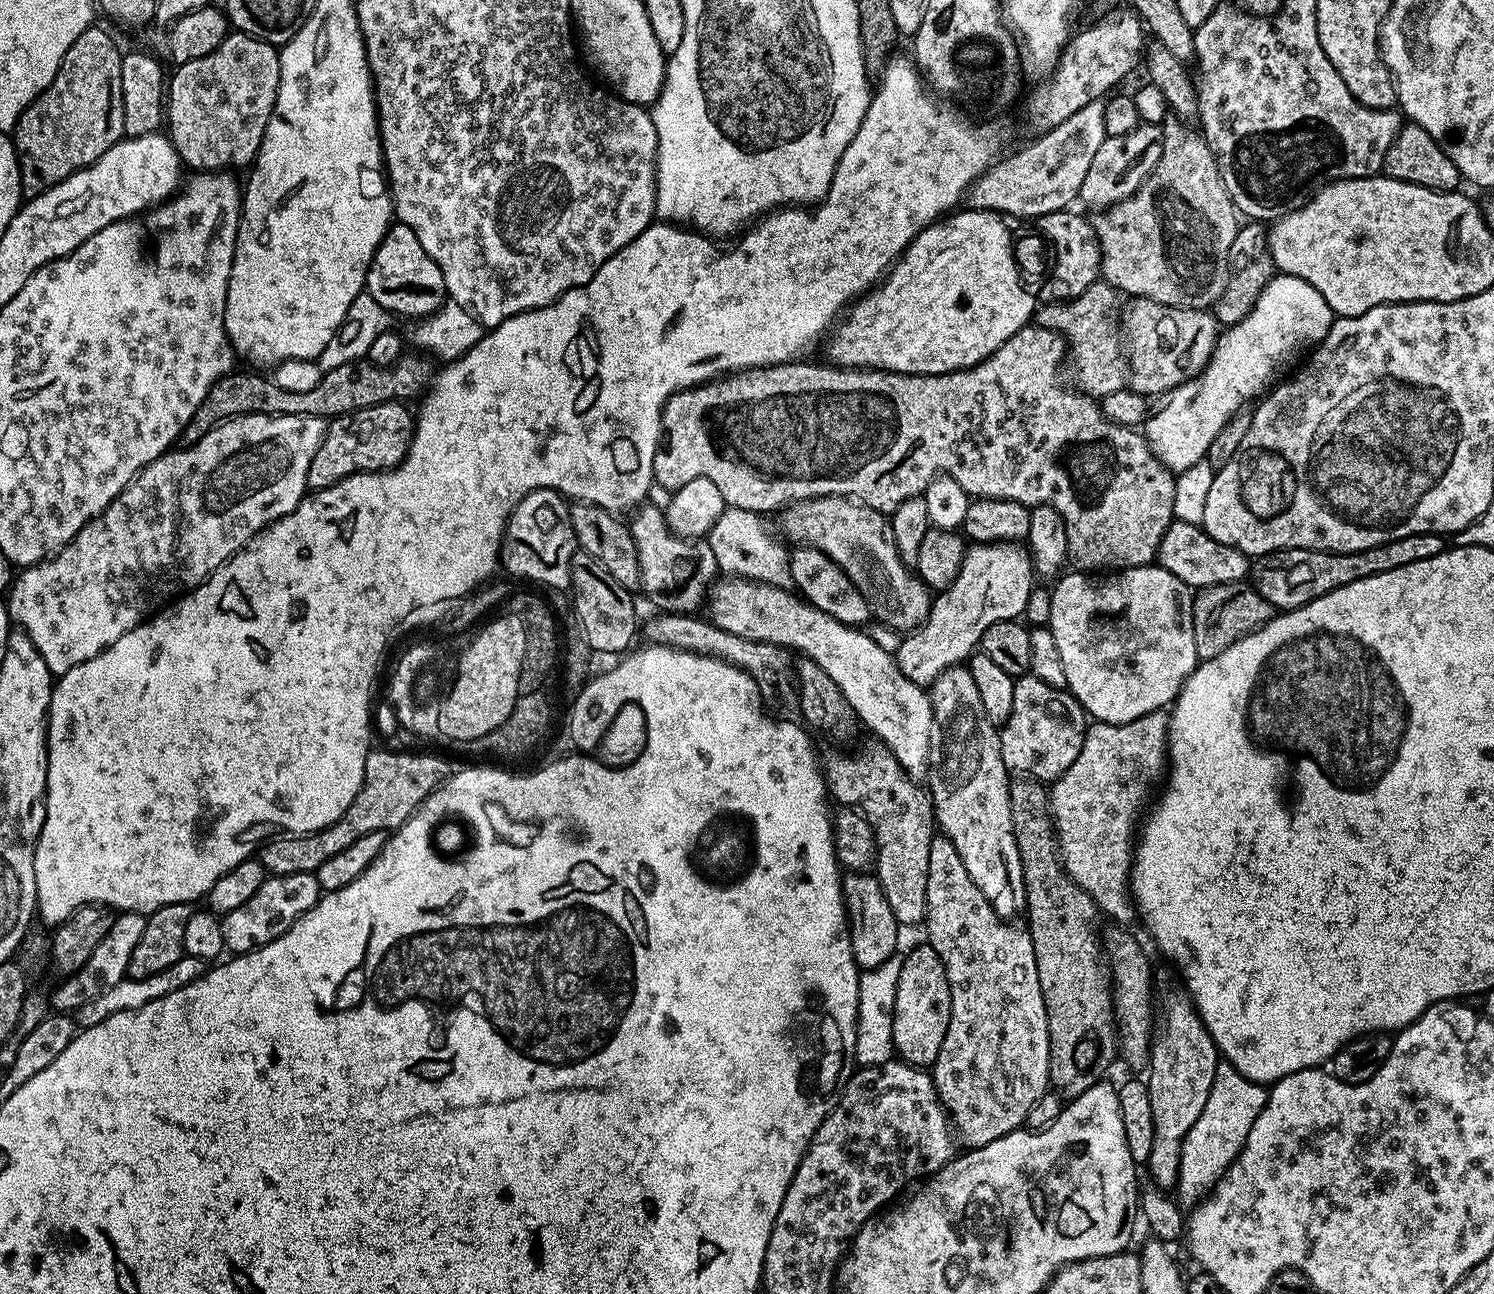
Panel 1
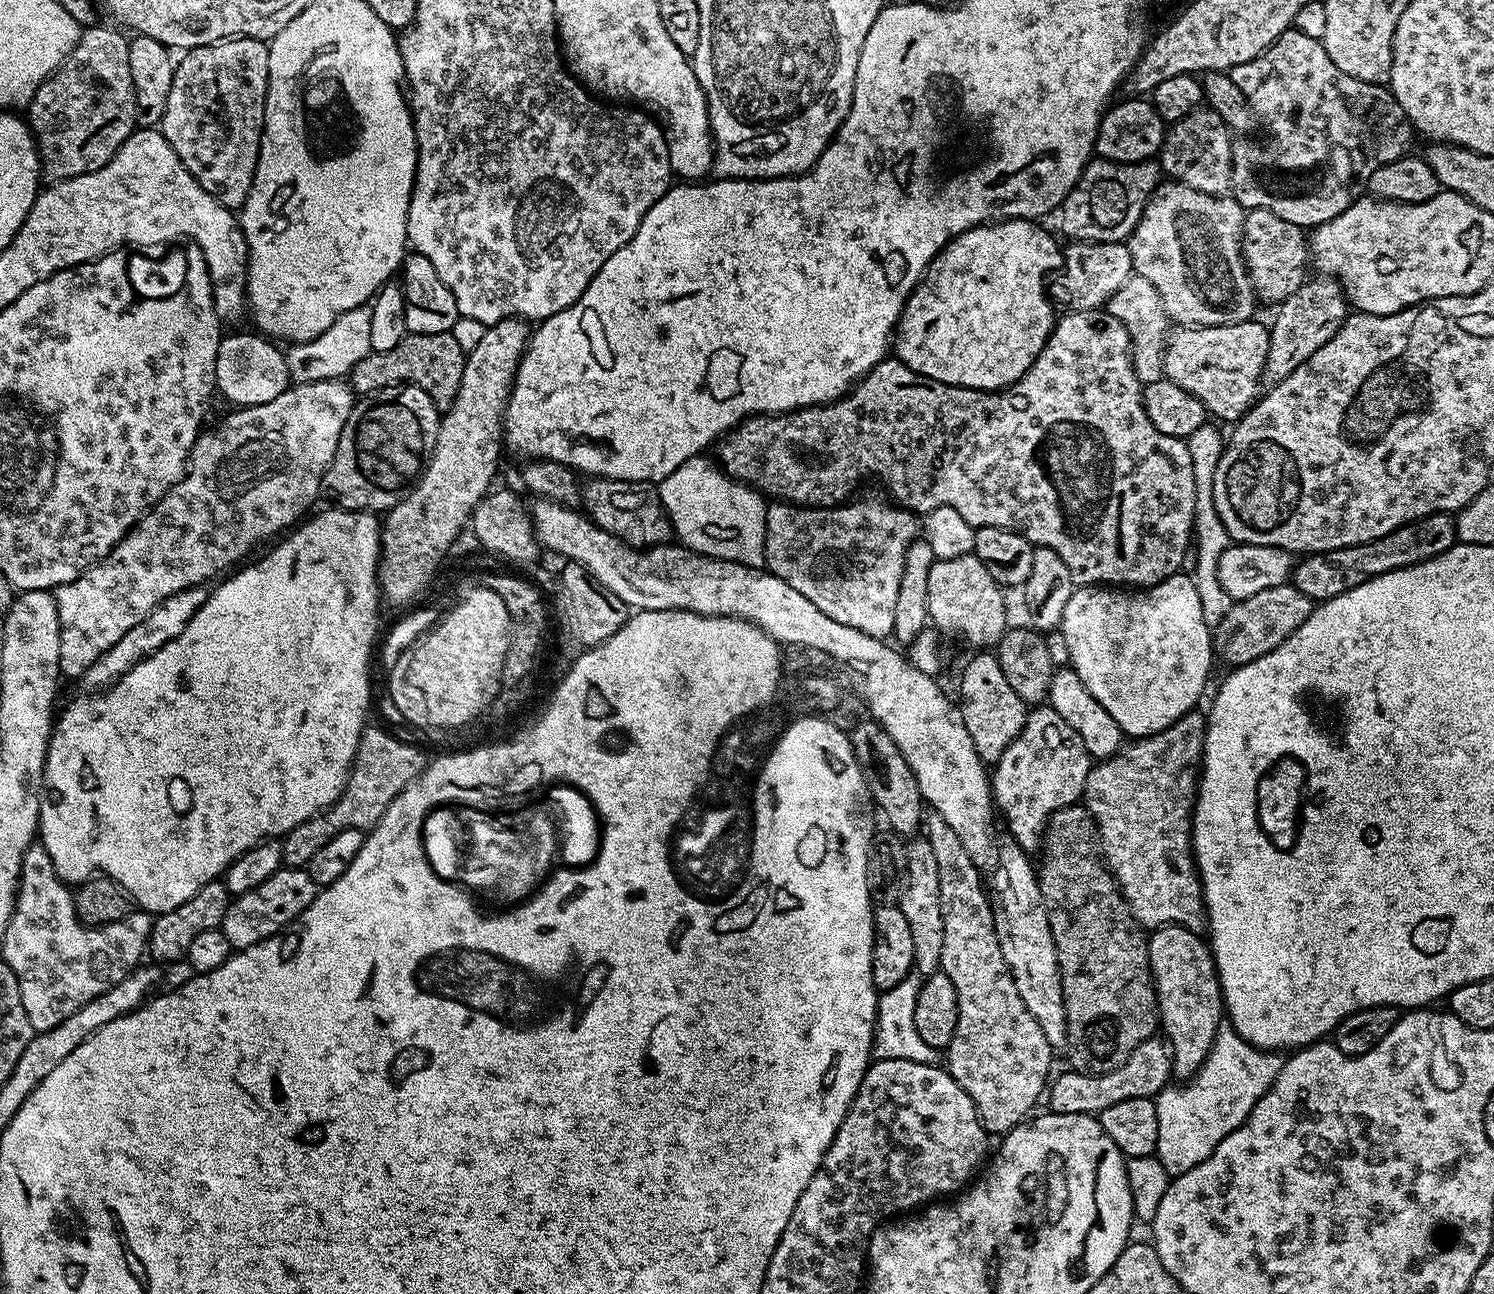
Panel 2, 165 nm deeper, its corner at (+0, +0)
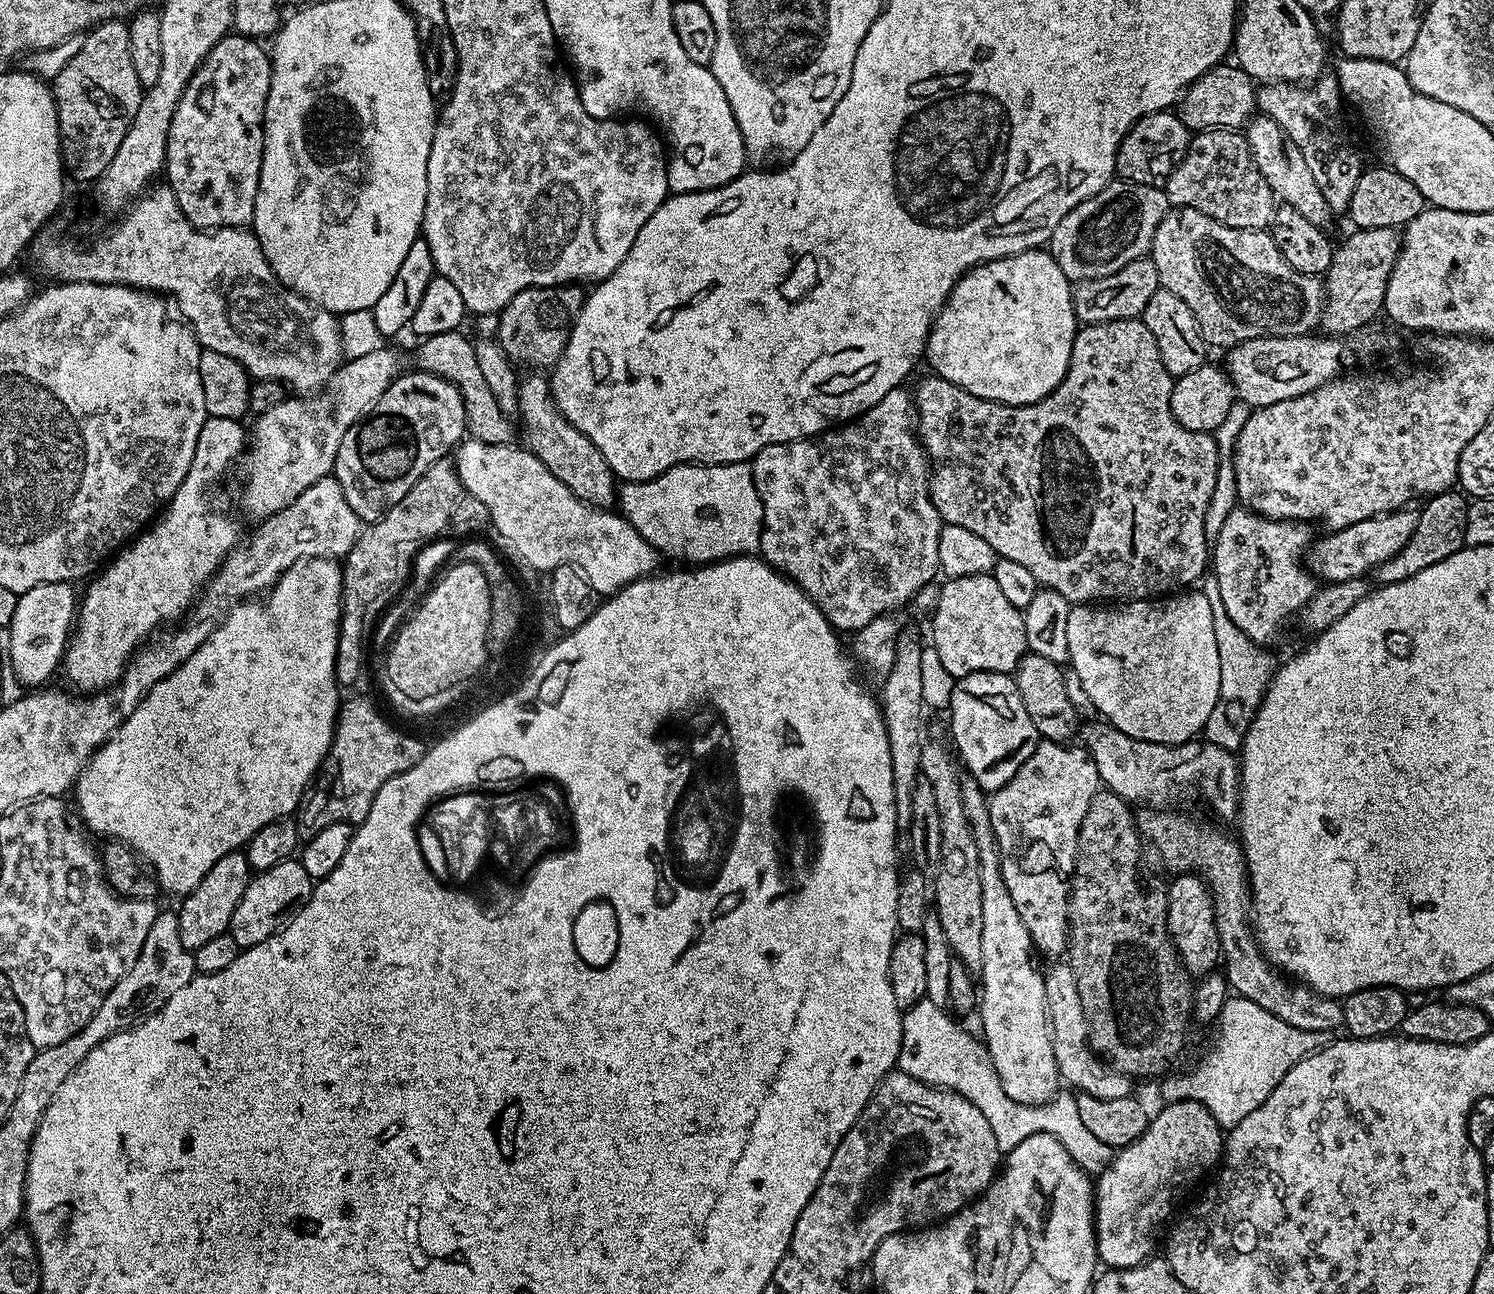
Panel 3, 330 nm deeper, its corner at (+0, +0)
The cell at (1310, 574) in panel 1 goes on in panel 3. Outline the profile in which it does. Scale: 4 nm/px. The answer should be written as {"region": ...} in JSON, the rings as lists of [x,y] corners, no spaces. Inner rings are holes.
{"region":[[[1460,490],[1439,492],[1437,496],[1431,497],[1423,505],[1425,508],[1419,509],[1420,521],[1410,542],[1406,542],[1406,546],[1398,550],[1398,554],[1394,554],[1390,562],[1382,562],[1382,566],[1376,568],[1375,583],[1383,586],[1394,582],[1406,582],[1406,578],[1414,578],[1418,570],[1426,570],[1426,566],[1434,566],[1434,562],[1442,562],[1442,558],[1450,558],[1450,554],[1465,547],[1469,503],[1469,497]]]}

